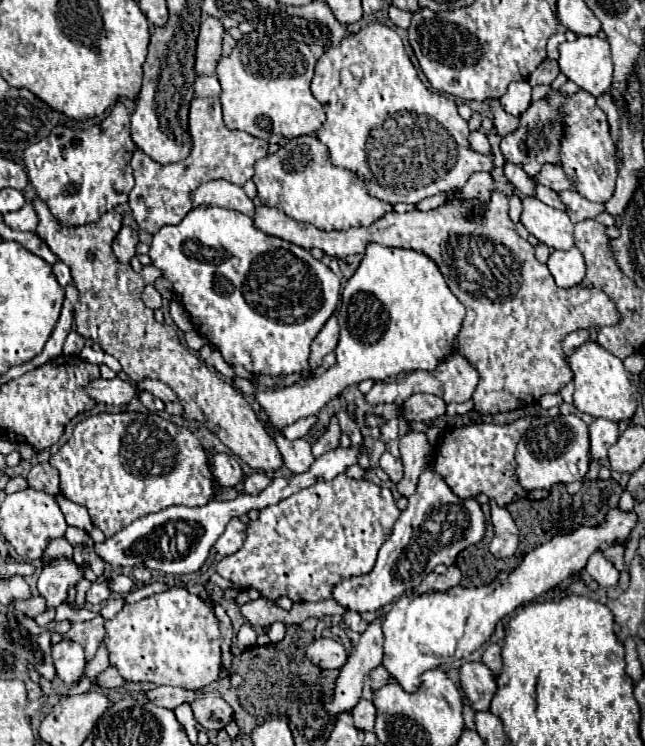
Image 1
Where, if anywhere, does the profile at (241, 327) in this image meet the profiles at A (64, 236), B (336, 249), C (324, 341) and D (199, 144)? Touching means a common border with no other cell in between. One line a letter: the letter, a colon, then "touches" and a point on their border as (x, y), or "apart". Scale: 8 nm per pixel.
A: touches (157, 269)
B: touches (277, 236)
C: touches (313, 340)
D: touches (173, 224)

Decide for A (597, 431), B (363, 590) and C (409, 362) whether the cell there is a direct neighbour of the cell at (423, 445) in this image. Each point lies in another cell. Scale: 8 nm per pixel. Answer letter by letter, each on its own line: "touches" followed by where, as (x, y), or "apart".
A: apart
B: touches (418, 480)
C: apart

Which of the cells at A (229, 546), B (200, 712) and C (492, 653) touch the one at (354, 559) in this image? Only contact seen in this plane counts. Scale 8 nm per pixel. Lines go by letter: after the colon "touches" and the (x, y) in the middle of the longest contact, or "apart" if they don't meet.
A: touches (243, 541)
B: apart
C: apart

